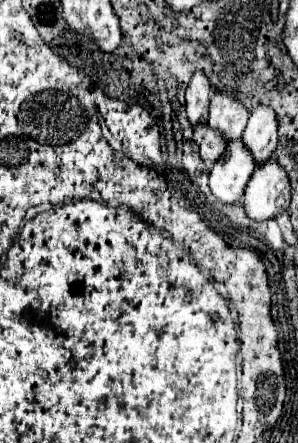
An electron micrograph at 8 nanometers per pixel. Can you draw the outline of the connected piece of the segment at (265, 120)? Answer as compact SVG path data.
M258 106L256 110L252 110L242 140L244 144L248 144L256 162L264 162L268 160L268 156L274 154L278 146L276 130L278 130L278 122L272 108Z

